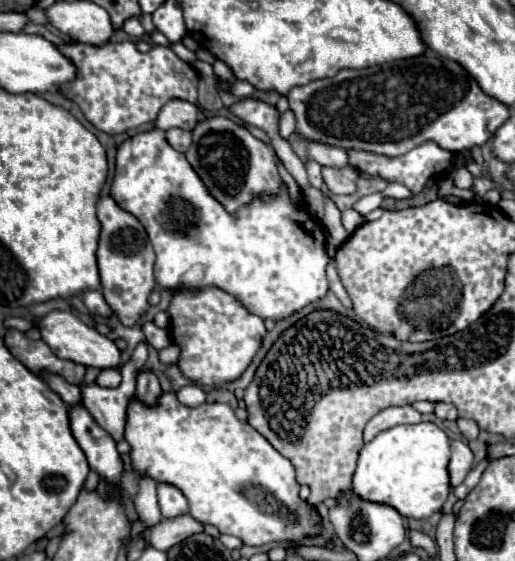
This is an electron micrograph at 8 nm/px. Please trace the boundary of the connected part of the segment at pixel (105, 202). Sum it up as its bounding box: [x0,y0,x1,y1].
[97,197,155,325]

